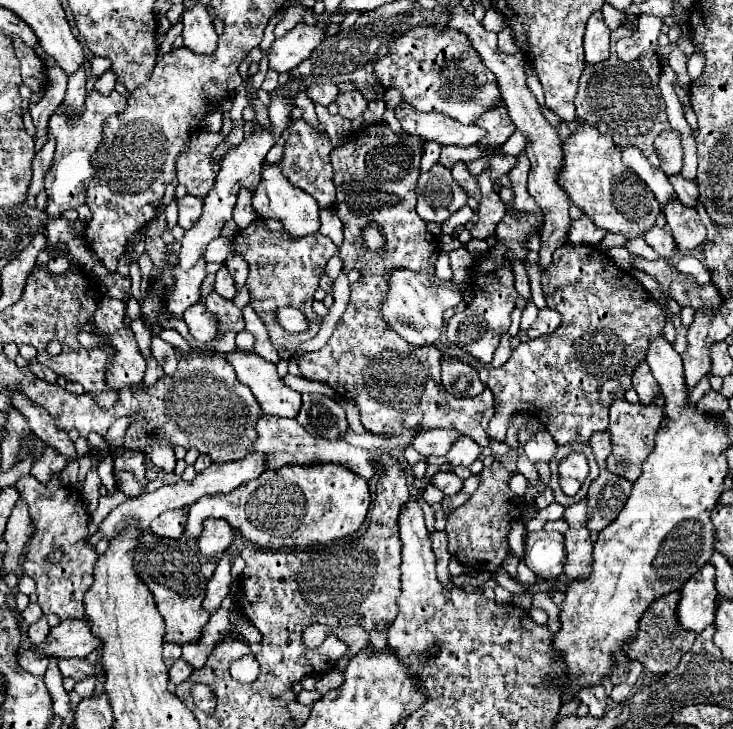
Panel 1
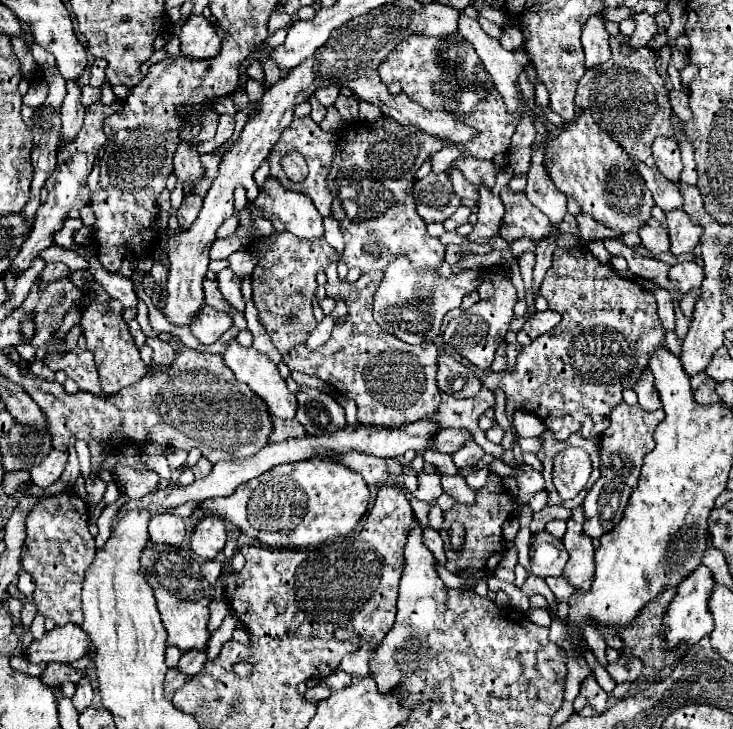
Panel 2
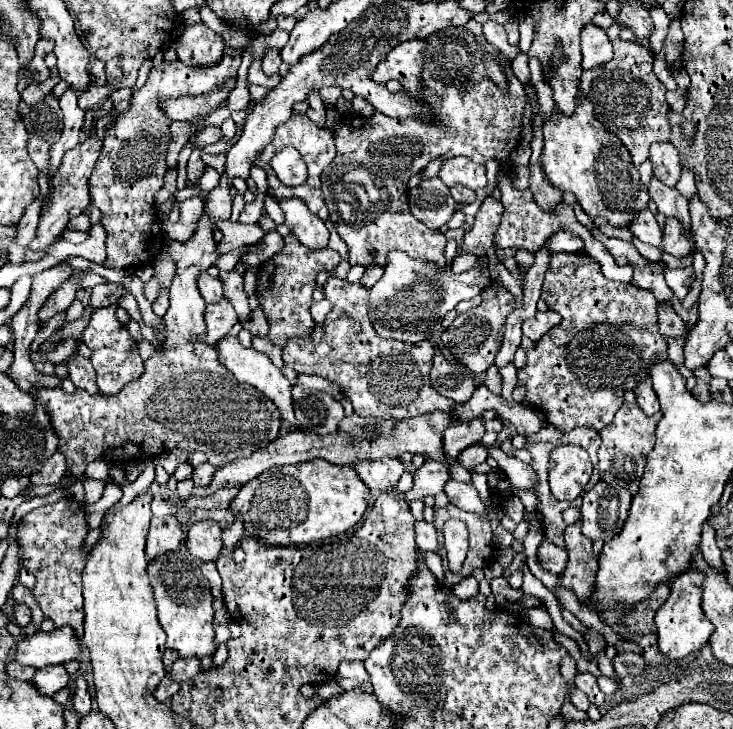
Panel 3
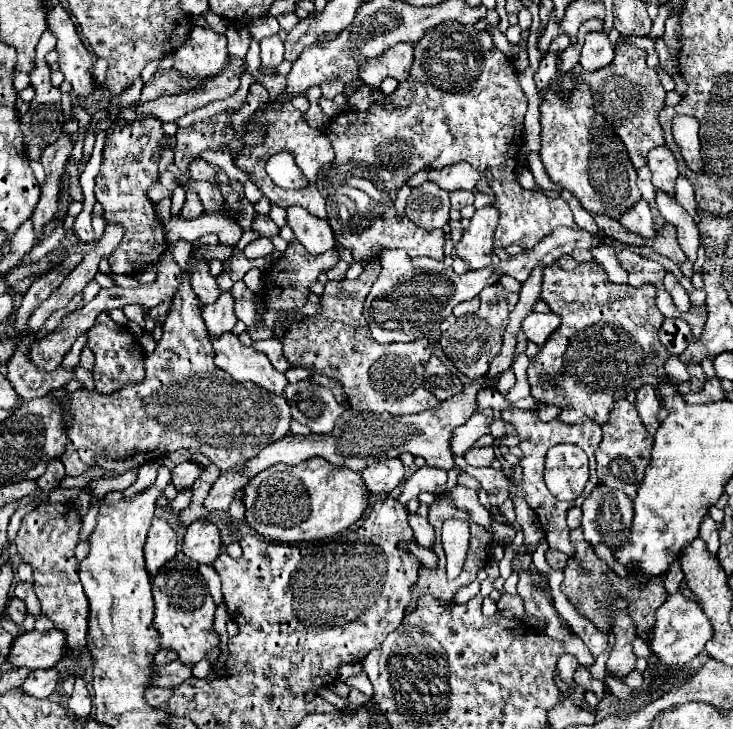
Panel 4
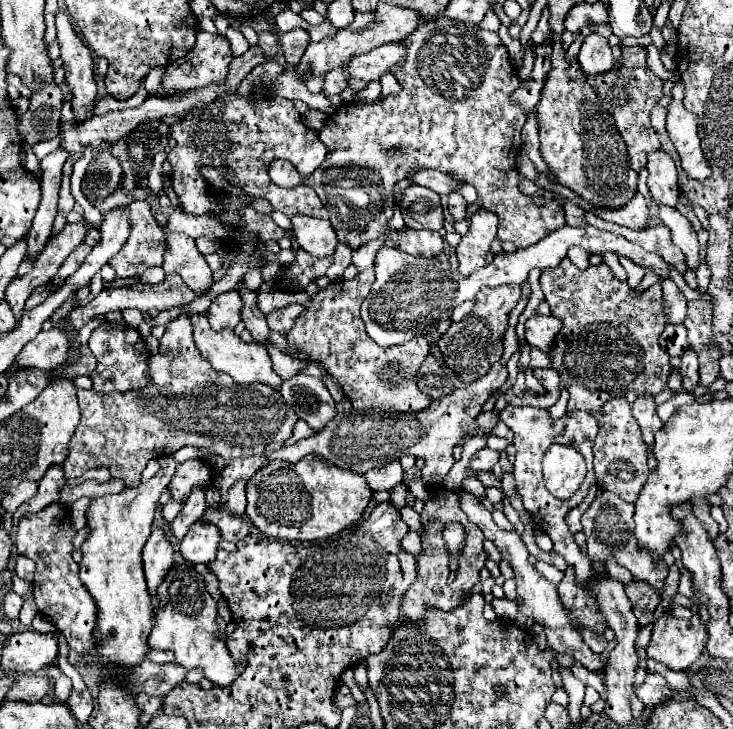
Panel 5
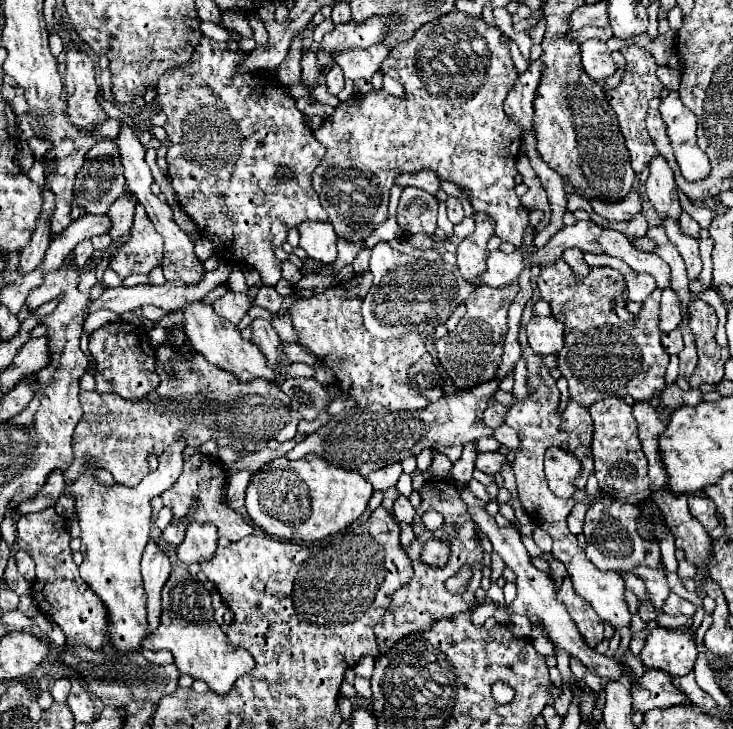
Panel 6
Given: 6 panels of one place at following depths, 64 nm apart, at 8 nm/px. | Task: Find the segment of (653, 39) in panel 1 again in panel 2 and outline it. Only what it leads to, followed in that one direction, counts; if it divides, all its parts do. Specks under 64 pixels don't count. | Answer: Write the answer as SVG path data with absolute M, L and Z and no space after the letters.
M642 12L642 14L634 14L632 18L636 20L636 32L628 38L628 44L624 44L624 48L622 48L624 54L630 54L630 50L648 46L650 40L658 34L658 24L656 24L654 16Z

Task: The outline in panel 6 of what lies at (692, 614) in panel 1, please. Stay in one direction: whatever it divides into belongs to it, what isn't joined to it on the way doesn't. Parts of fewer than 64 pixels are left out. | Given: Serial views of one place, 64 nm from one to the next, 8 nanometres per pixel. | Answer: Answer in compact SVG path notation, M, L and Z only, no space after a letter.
M656 626L646 638L646 646L640 652L644 666L664 670L674 676L684 676L694 668L698 658L696 630L692 626L684 628L664 628Z

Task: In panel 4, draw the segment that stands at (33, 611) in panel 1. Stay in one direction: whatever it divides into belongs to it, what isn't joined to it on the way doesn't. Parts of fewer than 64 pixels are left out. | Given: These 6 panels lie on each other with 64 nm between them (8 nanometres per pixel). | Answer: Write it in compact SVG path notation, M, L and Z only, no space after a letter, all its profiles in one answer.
M12 598L10 604L8 604L8 614L20 626L26 620L26 606L24 606L24 602L18 600L18 598Z

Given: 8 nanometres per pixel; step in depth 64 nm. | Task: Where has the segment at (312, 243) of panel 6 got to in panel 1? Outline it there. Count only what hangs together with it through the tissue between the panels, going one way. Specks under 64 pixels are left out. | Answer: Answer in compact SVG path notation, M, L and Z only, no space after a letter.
M264 164L262 180L260 180L260 184L258 184L256 192L254 192L252 206L262 218L274 218L274 220L282 222L284 228L294 236L316 234L318 228L320 228L316 200L312 196L308 196L306 192L300 192L300 188L288 184L288 180L284 180L278 164Z

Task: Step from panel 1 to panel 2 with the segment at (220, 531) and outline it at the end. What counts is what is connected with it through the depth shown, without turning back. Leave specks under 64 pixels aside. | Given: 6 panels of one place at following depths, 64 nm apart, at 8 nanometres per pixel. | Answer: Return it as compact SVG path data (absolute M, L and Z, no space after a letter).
M204 516L196 524L196 530L192 532L190 546L200 558L212 560L224 548L226 540L228 540L228 530L224 520L218 516Z

